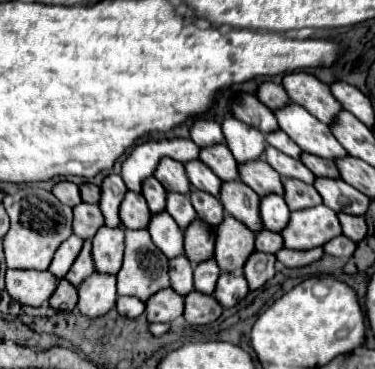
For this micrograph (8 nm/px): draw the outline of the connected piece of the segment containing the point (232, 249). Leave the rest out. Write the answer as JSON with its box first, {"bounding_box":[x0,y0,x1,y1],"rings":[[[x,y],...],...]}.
{"bounding_box":[216,214,256,274],"rings":[[[226,214],[222,226],[216,228],[216,262],[222,272],[240,274],[250,254],[256,252],[254,232],[246,230],[242,222]]]}

